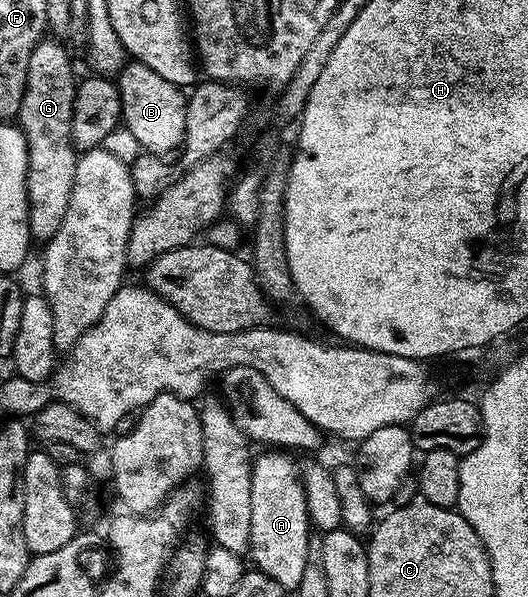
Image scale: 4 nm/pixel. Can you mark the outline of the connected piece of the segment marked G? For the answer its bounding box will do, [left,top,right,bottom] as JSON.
[16,39,78,243]

